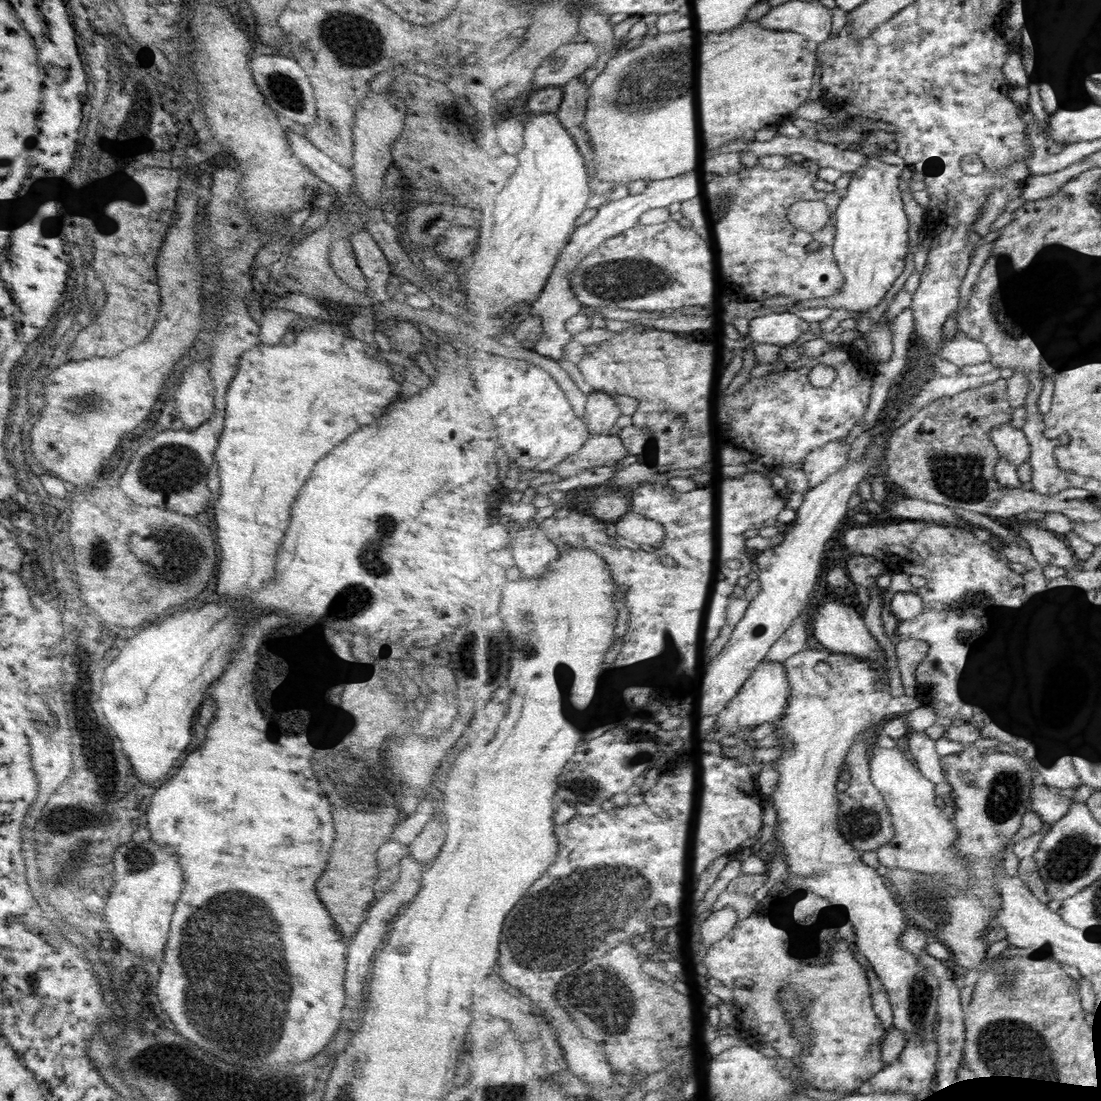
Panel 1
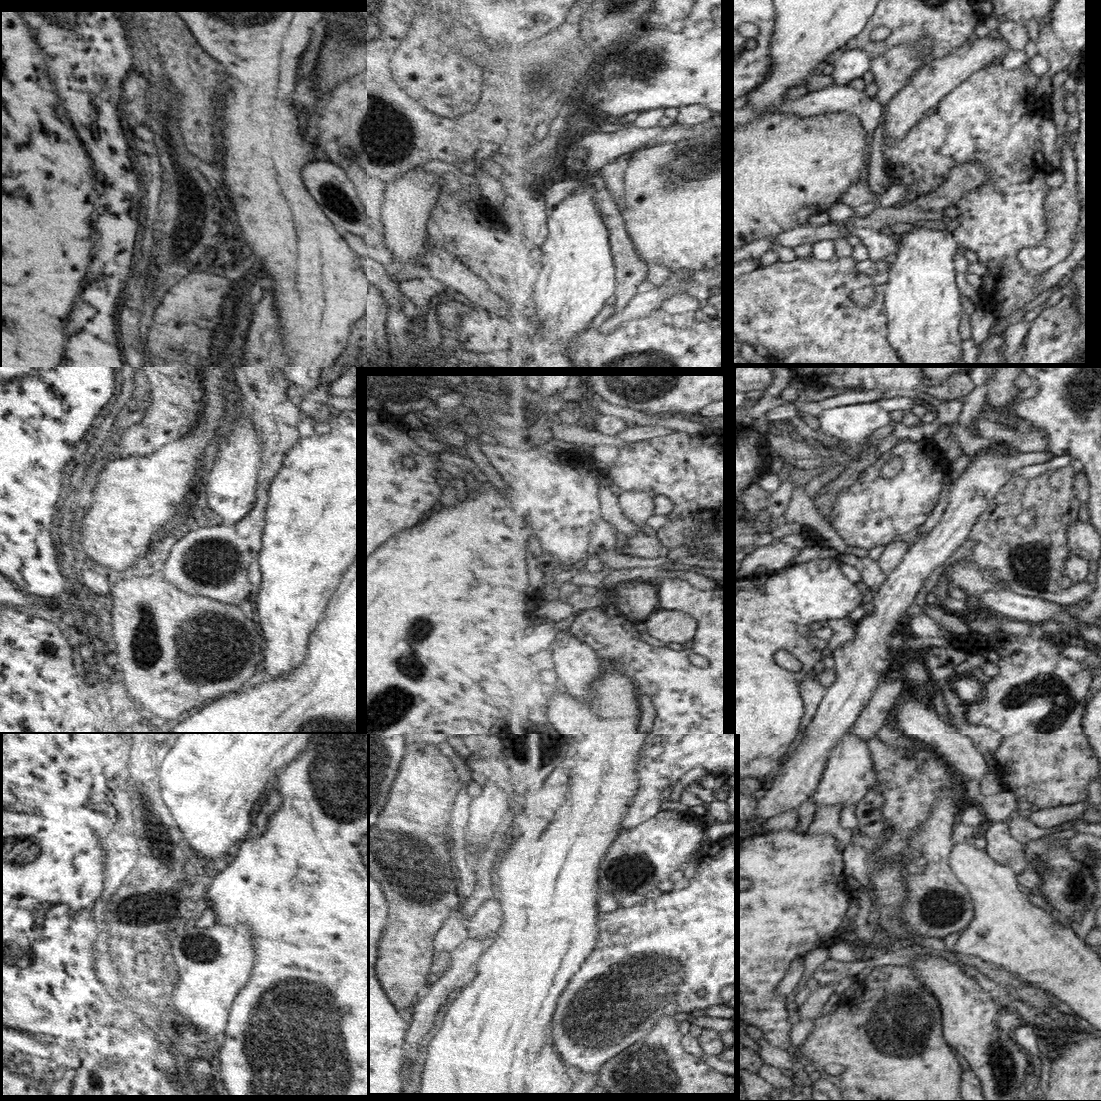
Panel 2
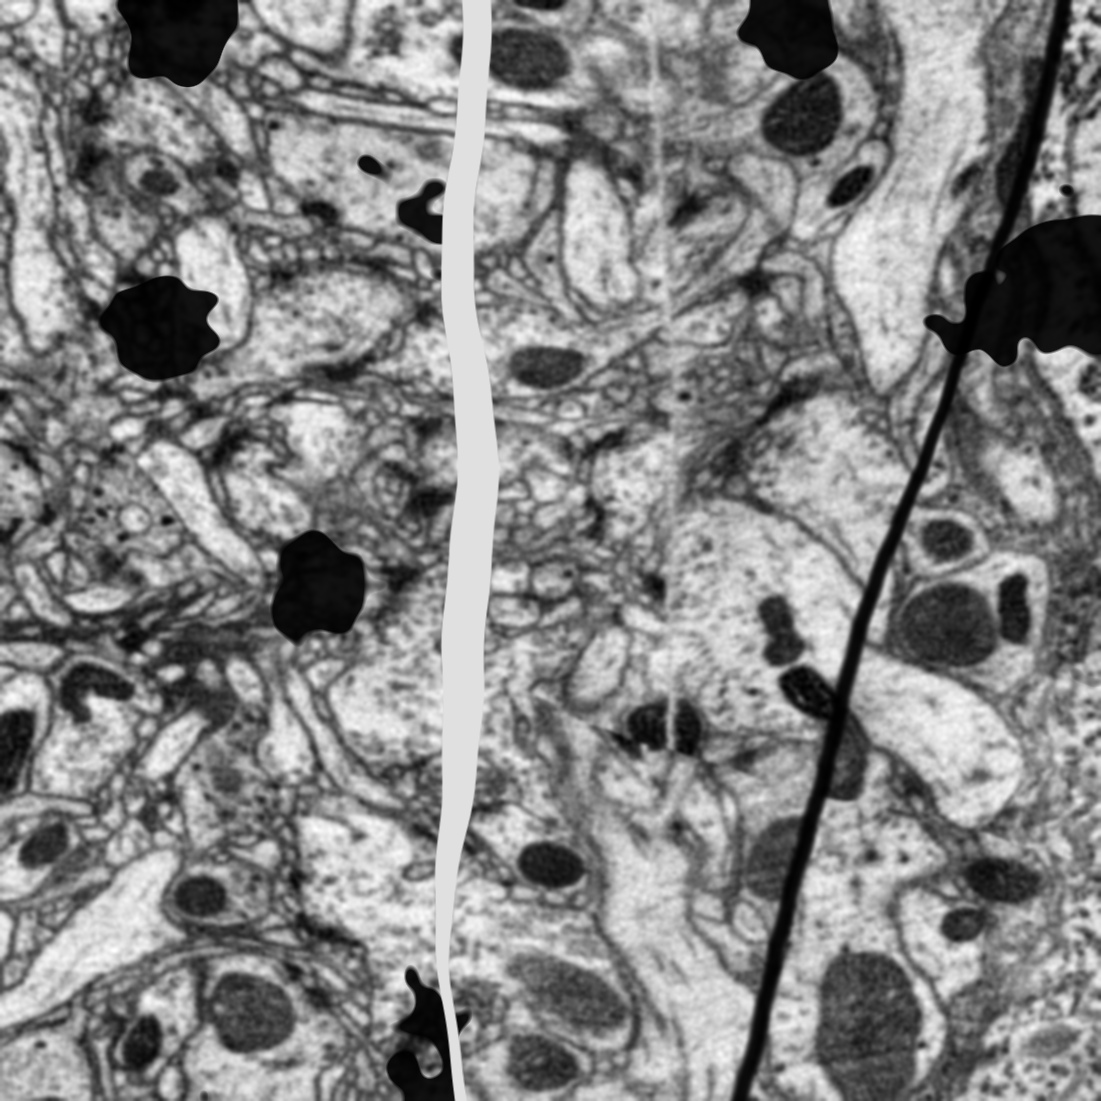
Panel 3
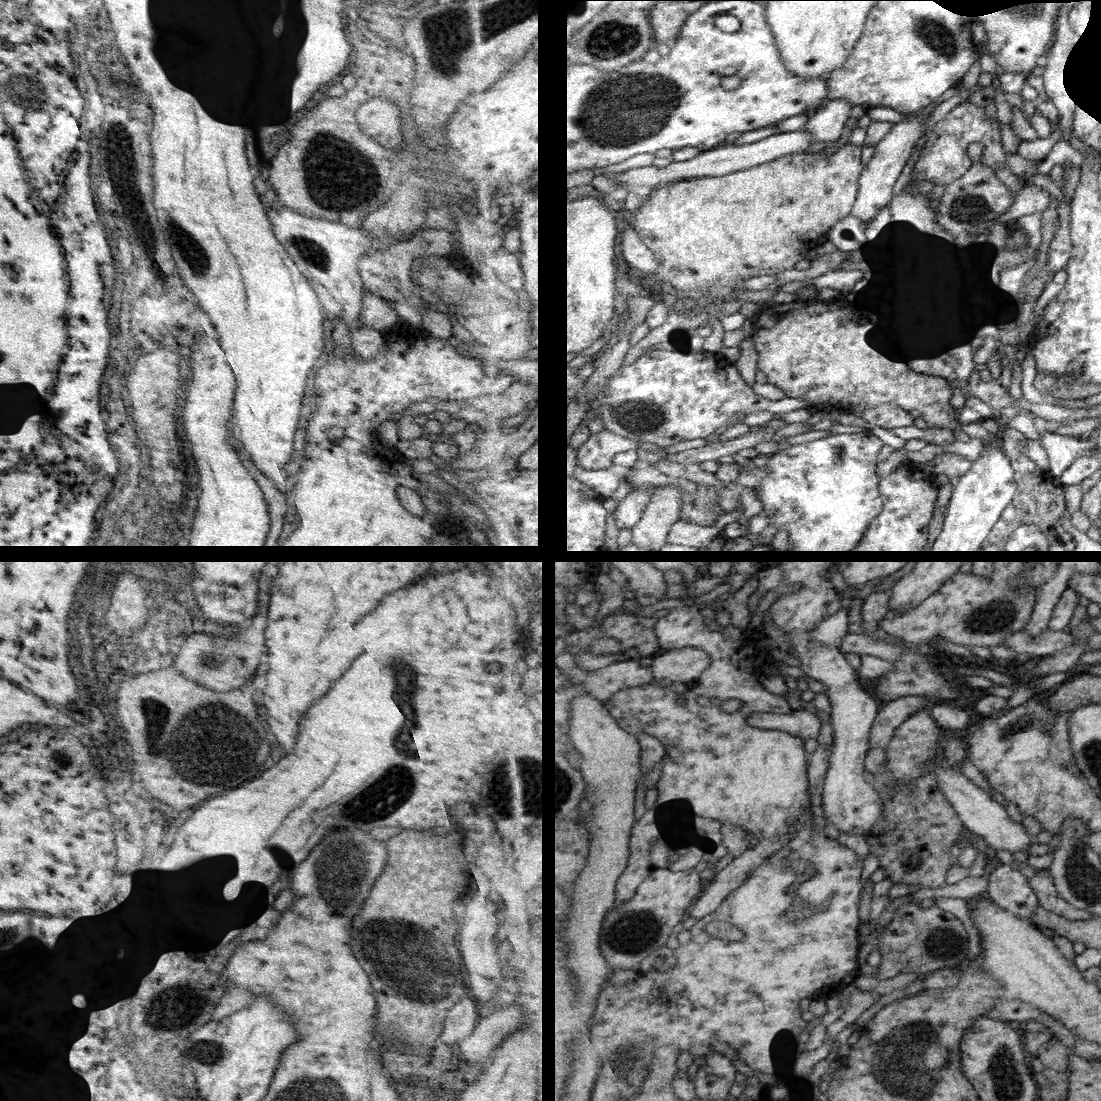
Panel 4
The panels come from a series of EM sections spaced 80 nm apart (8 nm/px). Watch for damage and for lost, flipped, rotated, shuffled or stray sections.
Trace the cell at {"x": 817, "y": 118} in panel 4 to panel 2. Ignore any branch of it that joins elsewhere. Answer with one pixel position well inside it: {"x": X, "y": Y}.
{"x": 855, "y": 64}

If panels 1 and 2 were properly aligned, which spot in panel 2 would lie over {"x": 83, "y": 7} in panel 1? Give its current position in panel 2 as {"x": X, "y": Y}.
{"x": 133, "y": 115}

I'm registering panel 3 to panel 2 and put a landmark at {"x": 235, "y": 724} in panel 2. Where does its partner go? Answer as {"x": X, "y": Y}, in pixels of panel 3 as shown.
{"x": 926, "y": 702}

